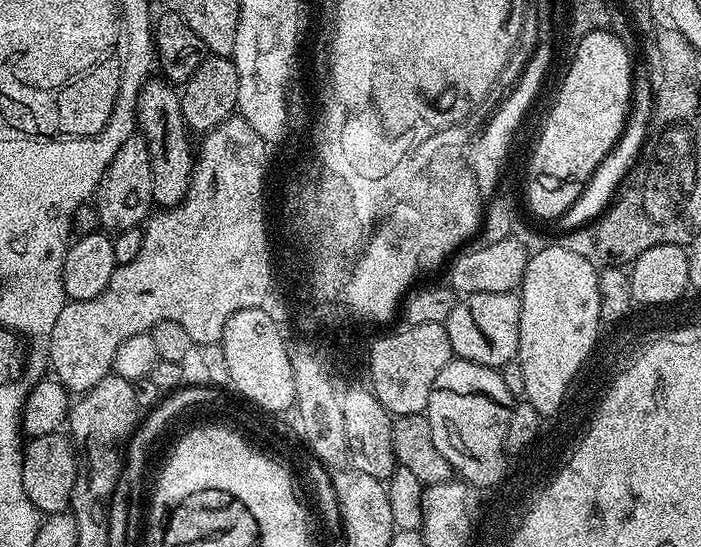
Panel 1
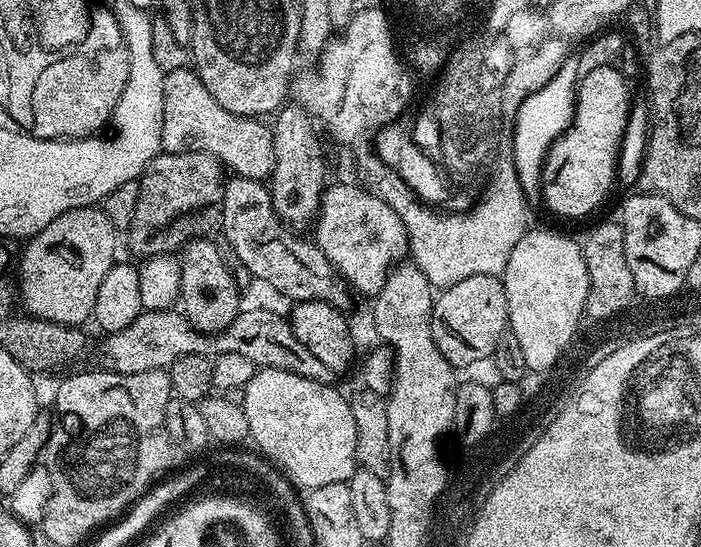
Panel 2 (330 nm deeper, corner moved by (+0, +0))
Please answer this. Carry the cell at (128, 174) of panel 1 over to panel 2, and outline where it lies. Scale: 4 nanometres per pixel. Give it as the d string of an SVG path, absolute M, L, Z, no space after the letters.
M191 67L165 75L160 143L164 152L209 152L229 173L264 182L276 164L272 128L264 124L263 119L230 114L226 106L218 106L214 94L202 86Z

